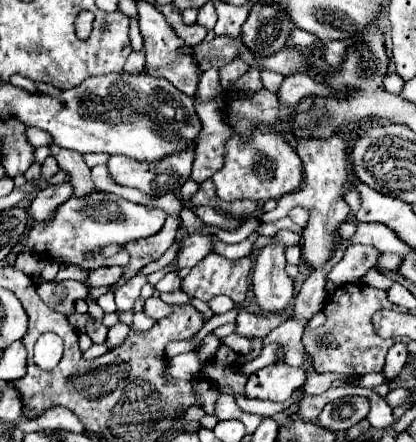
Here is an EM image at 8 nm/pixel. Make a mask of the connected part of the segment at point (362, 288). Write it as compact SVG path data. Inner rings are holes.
M350 283L350 285L340 285L336 291L328 297L324 305L326 313L326 323L314 331L304 333L302 341L306 351L312 355L314 369L318 373L338 373L346 377L356 377L356 375L366 375L366 373L380 373L384 367L384 359L388 349L397 341L397 338L382 339L372 333L372 313L378 309L400 309L396 307L386 291L364 285L364 283ZM326 335L328 345L318 345L318 341Z

